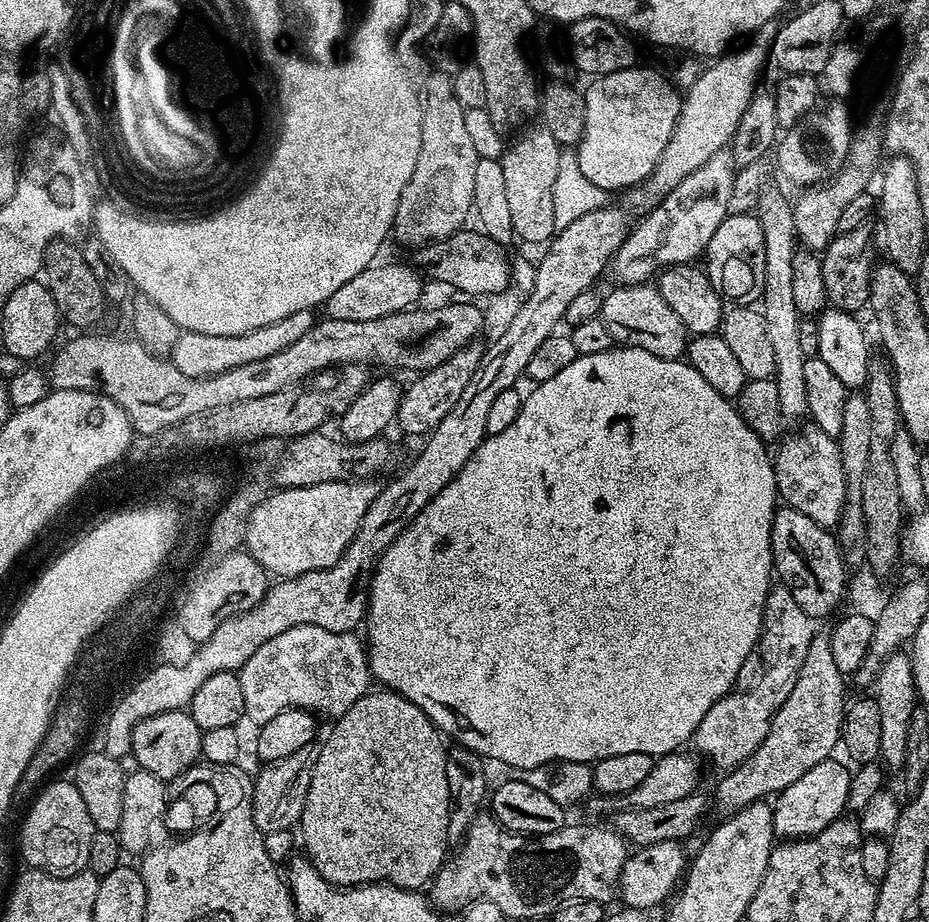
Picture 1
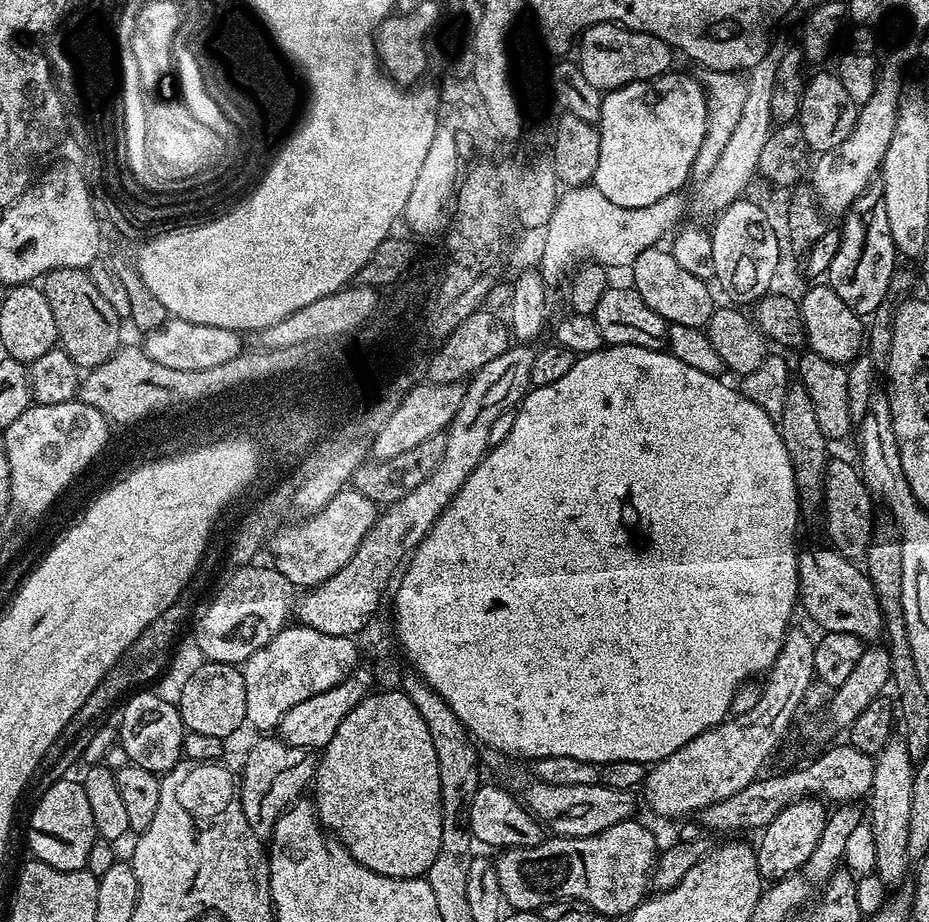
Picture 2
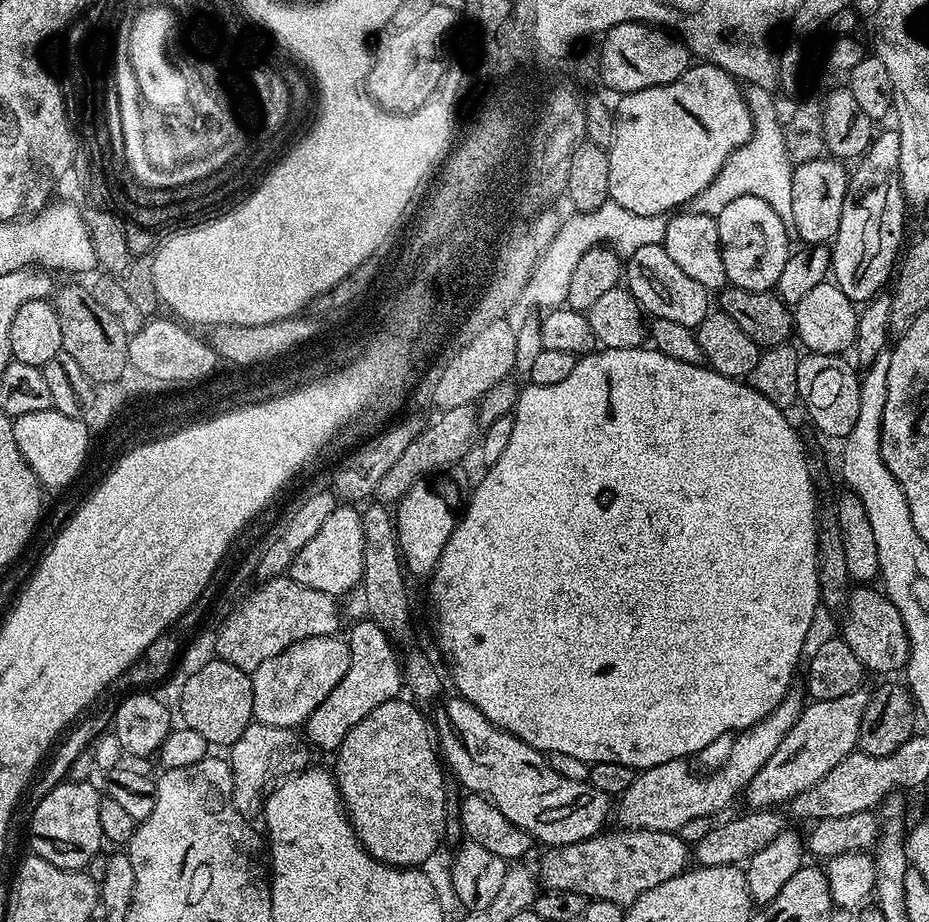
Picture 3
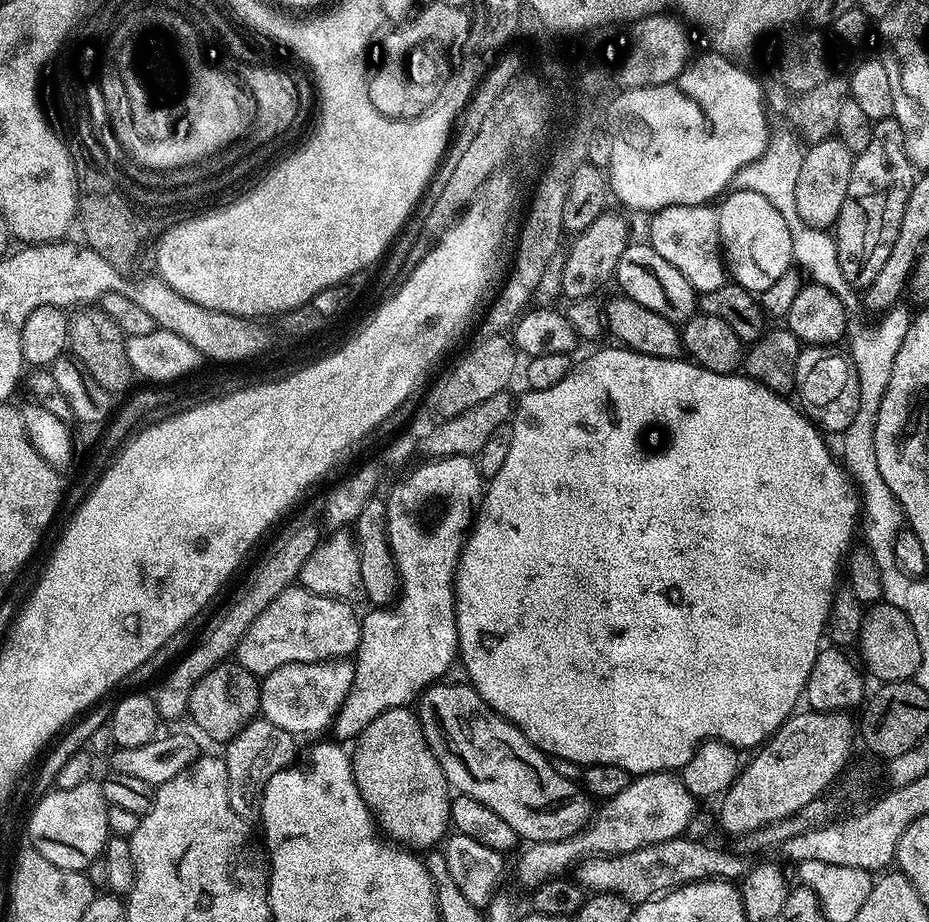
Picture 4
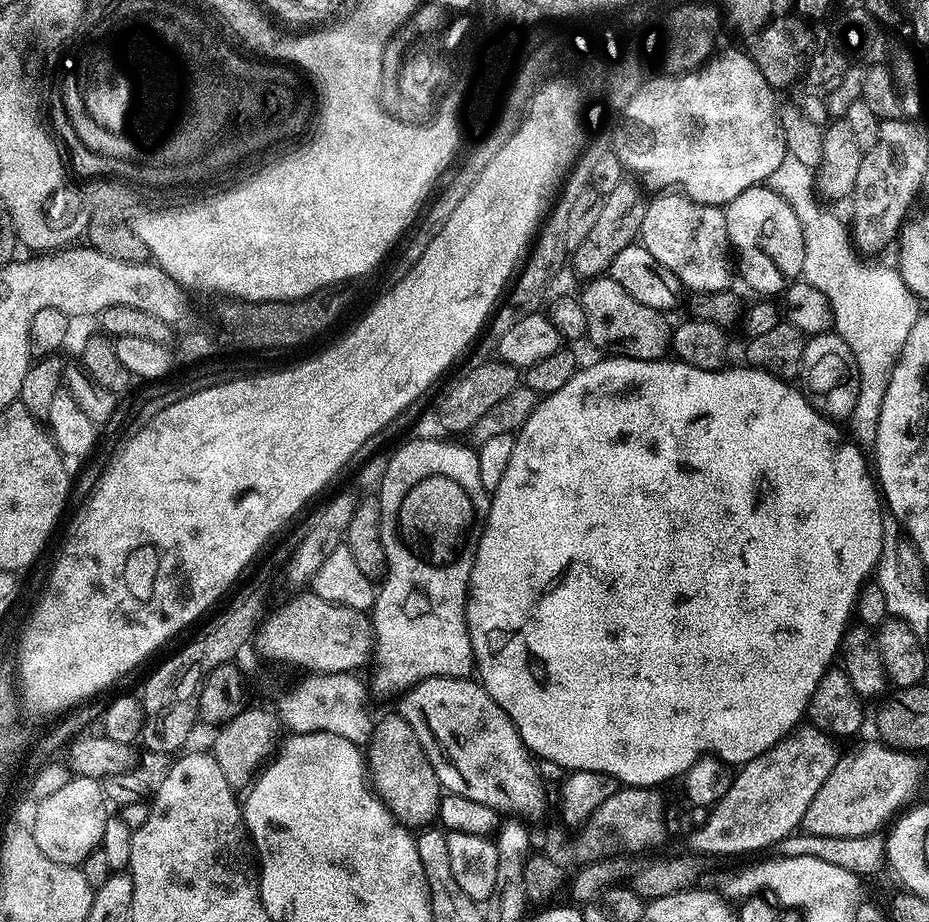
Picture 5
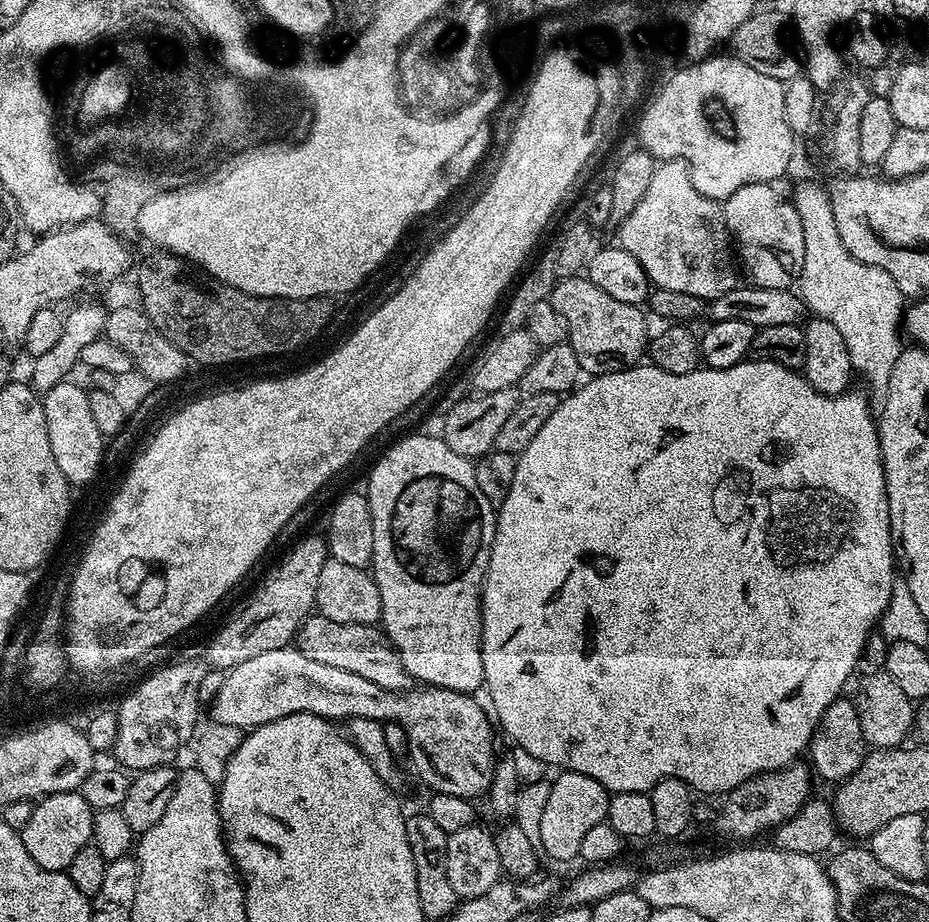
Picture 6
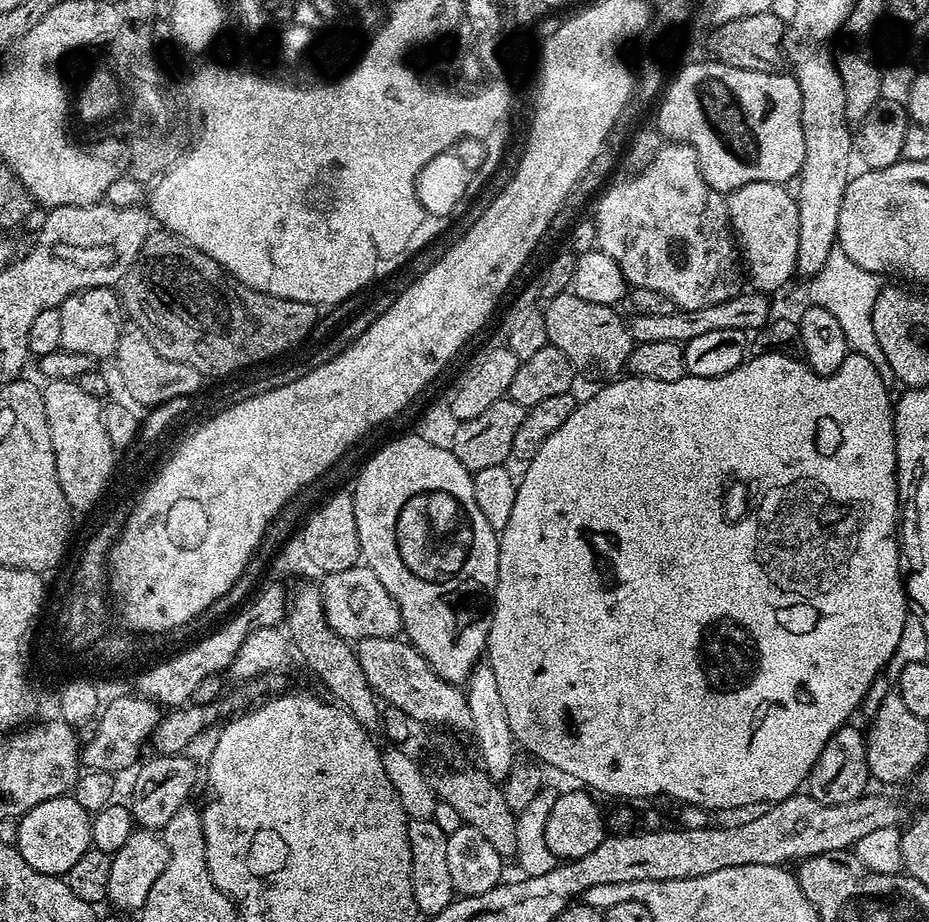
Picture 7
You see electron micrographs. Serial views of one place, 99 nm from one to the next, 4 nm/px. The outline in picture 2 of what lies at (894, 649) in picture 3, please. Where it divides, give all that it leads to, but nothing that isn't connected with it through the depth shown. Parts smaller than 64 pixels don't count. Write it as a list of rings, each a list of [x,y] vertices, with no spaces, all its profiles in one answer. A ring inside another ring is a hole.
[[[832,546],[820,548],[817,552],[801,551],[796,566],[800,579],[802,608],[824,632],[853,632],[865,642],[876,640],[880,631],[886,628],[884,614],[875,596],[874,586],[867,571]],[[835,592],[848,592],[848,596],[832,596]]]

